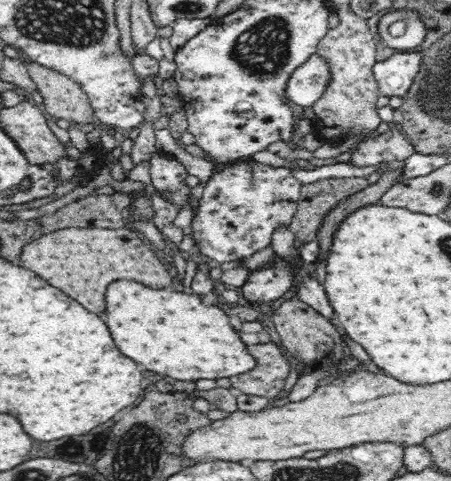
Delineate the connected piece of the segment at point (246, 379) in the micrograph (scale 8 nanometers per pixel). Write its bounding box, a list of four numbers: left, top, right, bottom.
[229,343,290,398]

